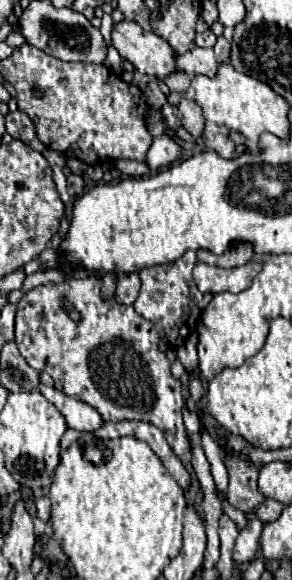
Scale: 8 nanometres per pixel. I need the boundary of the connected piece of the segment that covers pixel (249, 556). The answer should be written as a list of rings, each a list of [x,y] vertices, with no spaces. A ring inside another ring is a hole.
[[[253,518],[245,526],[245,530],[239,532],[239,538],[237,538],[235,548],[233,548],[233,562],[245,564],[245,562],[251,562],[255,558],[257,548],[259,548],[259,538],[261,538],[263,526],[265,524],[259,518]]]

